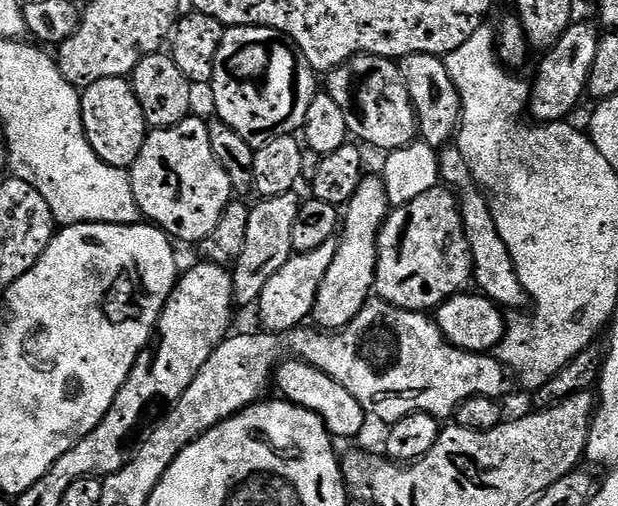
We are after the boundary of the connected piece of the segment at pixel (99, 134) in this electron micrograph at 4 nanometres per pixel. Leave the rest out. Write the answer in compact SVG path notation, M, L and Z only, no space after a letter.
M126 78L103 79L89 85L82 92L84 131L87 134L89 145L97 153L97 157L109 166L130 168L135 158L141 153L141 145L147 140L149 126L142 113L142 107L135 96L132 84Z

